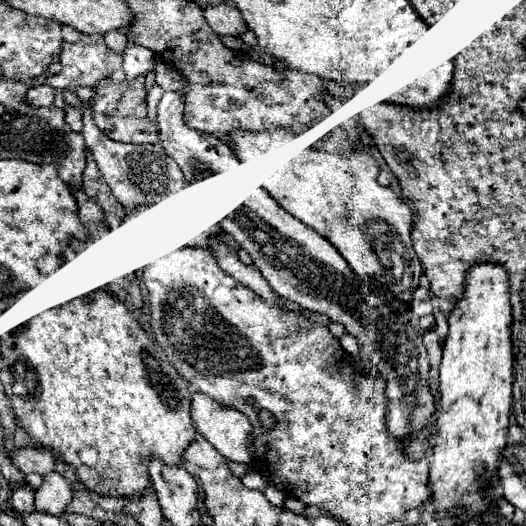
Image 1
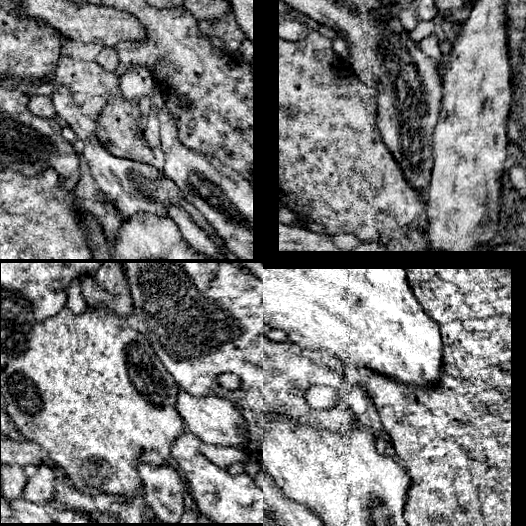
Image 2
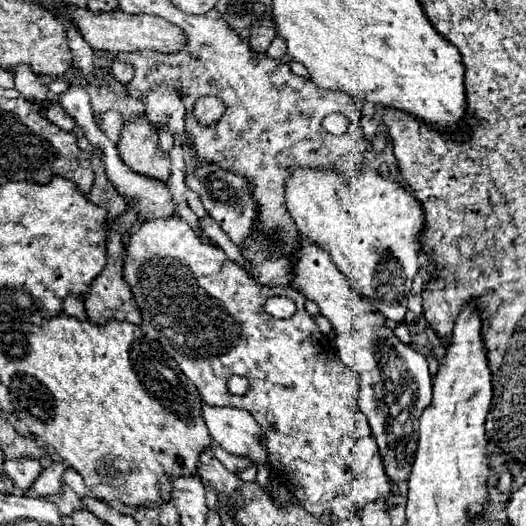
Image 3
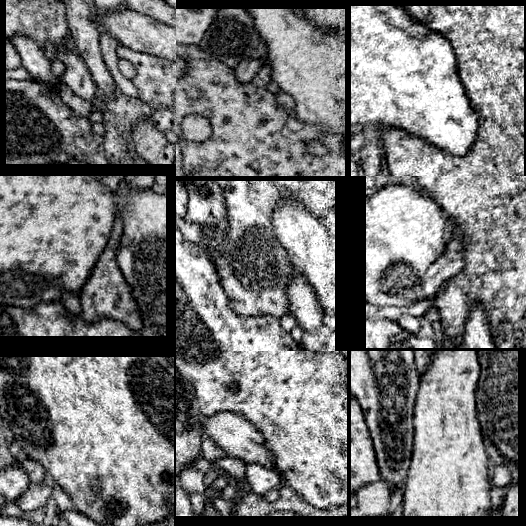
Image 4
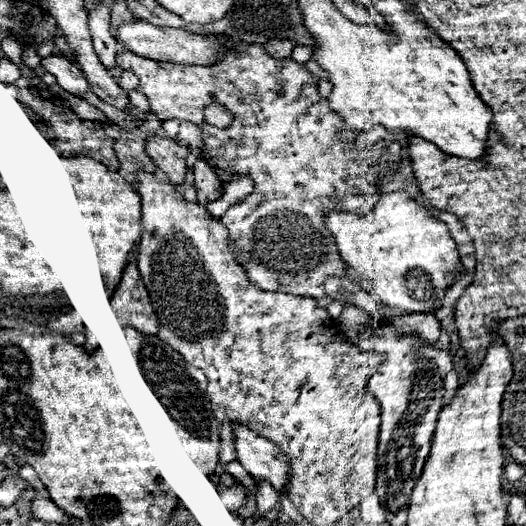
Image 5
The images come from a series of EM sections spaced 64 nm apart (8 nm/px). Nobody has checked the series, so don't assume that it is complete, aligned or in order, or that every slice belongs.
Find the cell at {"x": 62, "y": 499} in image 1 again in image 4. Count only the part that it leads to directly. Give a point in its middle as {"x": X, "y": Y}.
{"x": 38, "y": 494}

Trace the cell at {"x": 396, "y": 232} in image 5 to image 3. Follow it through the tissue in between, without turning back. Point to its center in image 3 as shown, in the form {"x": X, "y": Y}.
{"x": 361, "y": 225}

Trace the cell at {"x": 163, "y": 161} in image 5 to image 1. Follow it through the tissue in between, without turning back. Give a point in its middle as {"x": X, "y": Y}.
{"x": 121, "y": 110}

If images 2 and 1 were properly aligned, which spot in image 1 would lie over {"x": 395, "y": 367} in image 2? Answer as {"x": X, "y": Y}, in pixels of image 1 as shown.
{"x": 401, "y": 102}

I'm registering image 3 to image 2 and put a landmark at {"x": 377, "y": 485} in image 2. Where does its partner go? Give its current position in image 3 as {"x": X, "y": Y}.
{"x": 382, "y": 206}

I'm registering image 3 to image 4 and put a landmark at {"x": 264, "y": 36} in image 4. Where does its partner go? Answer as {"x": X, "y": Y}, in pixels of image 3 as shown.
{"x": 283, "y": 3}

